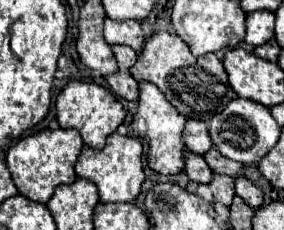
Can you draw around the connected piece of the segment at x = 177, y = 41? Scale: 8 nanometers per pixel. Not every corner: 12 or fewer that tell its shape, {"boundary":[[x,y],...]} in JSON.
{"boundary":[[157,31],[131,75],[189,119],[237,97],[215,53]]}

